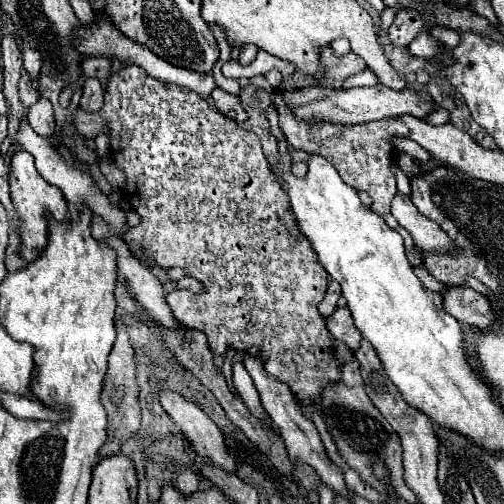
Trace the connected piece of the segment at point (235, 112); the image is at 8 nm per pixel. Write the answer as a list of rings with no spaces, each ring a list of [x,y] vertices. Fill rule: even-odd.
[[[215,89],[211,93],[211,101],[213,101],[213,107],[219,111],[219,113],[225,113],[225,117],[237,121],[237,123],[243,123],[247,119],[247,113],[243,111],[241,107],[241,101],[239,97],[235,95],[229,95],[225,93],[223,89]]]

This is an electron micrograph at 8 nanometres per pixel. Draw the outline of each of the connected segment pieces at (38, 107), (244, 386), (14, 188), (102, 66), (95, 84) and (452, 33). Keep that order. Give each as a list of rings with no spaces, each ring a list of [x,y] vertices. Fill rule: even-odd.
[[[41,97],[33,107],[29,107],[29,125],[33,127],[35,133],[43,137],[53,137],[55,135],[55,117],[53,117],[53,105],[49,99]]]
[[[235,361],[233,363],[233,385],[235,385],[239,397],[243,399],[243,403],[251,409],[251,413],[257,419],[265,421],[267,413],[263,411],[261,401],[259,401],[259,393],[257,393],[255,385],[253,385],[253,379],[249,377],[249,373],[247,373],[247,369],[245,369],[245,365],[241,361]]]
[[[19,149],[9,165],[9,187],[11,187],[11,199],[15,209],[21,215],[21,241],[23,241],[23,249],[21,249],[21,257],[25,261],[35,261],[39,257],[39,253],[45,249],[45,243],[49,241],[49,217],[53,217],[59,223],[67,223],[69,221],[69,211],[67,211],[67,201],[63,197],[63,193],[55,187],[49,185],[39,171],[33,165],[33,157],[31,153]]]
[[[83,57],[79,65],[83,69],[83,77],[101,77],[101,81],[107,83],[111,75],[111,61],[103,57]]]
[[[87,79],[83,85],[81,107],[87,111],[99,111],[103,107],[103,83],[99,79]]]
[[[437,25],[430,29],[430,34],[437,38],[448,50],[454,49],[455,45],[458,45],[461,40],[455,30]]]

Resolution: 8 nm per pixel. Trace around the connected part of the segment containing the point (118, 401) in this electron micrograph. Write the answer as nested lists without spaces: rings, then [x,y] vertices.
[[[115,321],[117,325],[117,341],[113,345],[113,351],[109,355],[109,369],[103,381],[103,393],[101,403],[107,409],[109,425],[107,425],[107,441],[99,451],[99,457],[107,457],[119,451],[119,445],[123,439],[131,437],[139,425],[141,425],[141,411],[137,401],[137,383],[135,383],[135,363],[133,363],[133,343],[127,331],[127,325],[123,321]]]

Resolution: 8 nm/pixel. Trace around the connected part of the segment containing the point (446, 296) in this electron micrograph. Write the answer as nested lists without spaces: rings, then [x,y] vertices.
[[[469,285],[465,287],[445,287],[443,295],[443,311],[455,317],[461,325],[487,329],[493,323],[493,311],[489,299]]]

